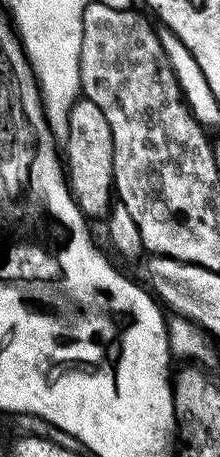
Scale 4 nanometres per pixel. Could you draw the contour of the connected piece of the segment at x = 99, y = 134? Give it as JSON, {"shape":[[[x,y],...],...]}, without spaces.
{"shape":[[[79,98],[69,111],[69,133],[63,138],[67,165],[67,183],[86,218],[108,217],[115,203],[113,190],[113,135],[103,110],[95,102]]]}

